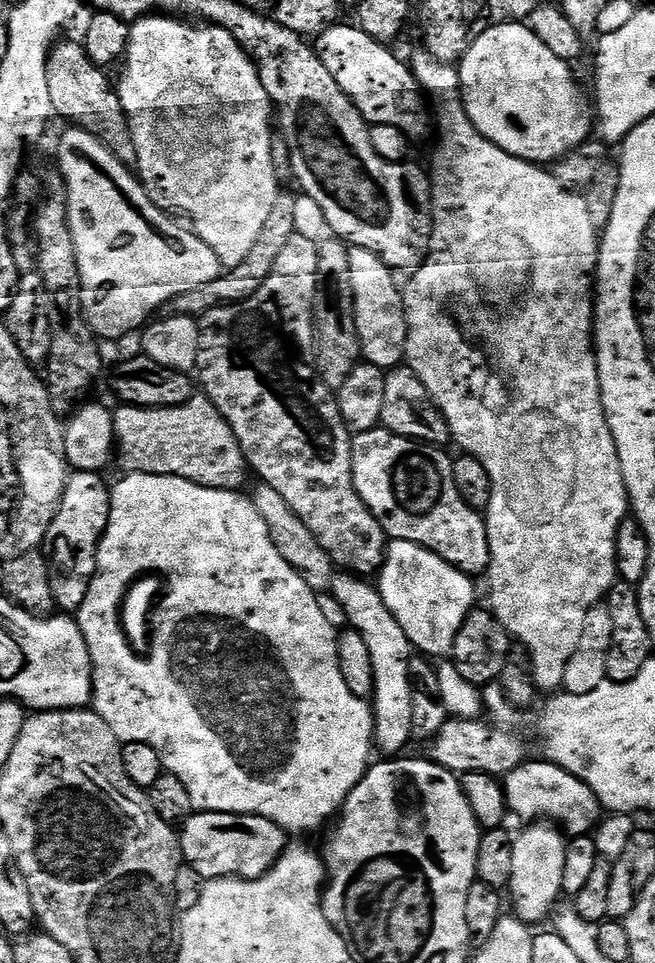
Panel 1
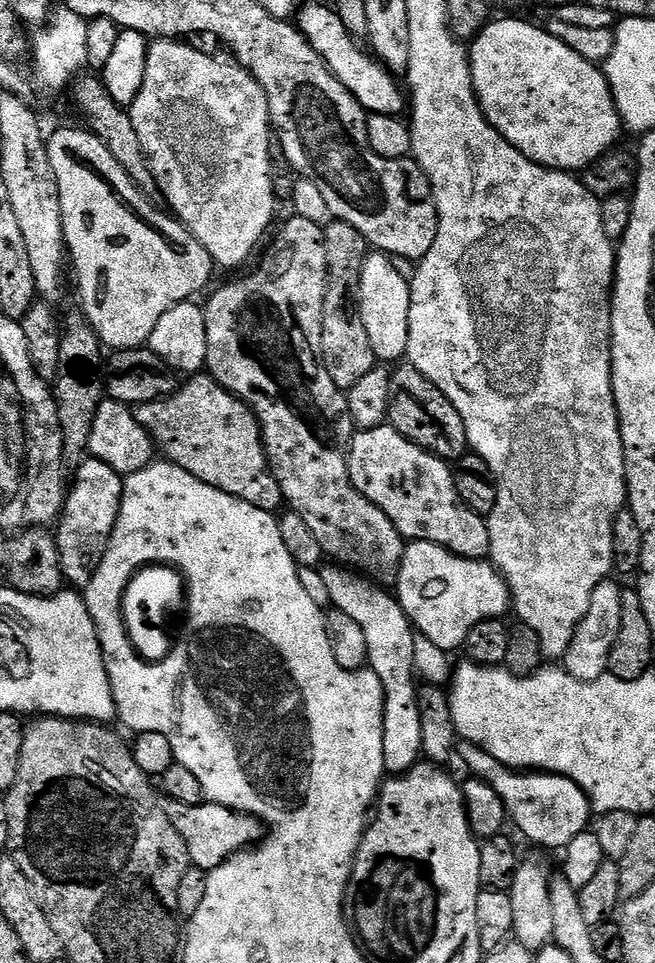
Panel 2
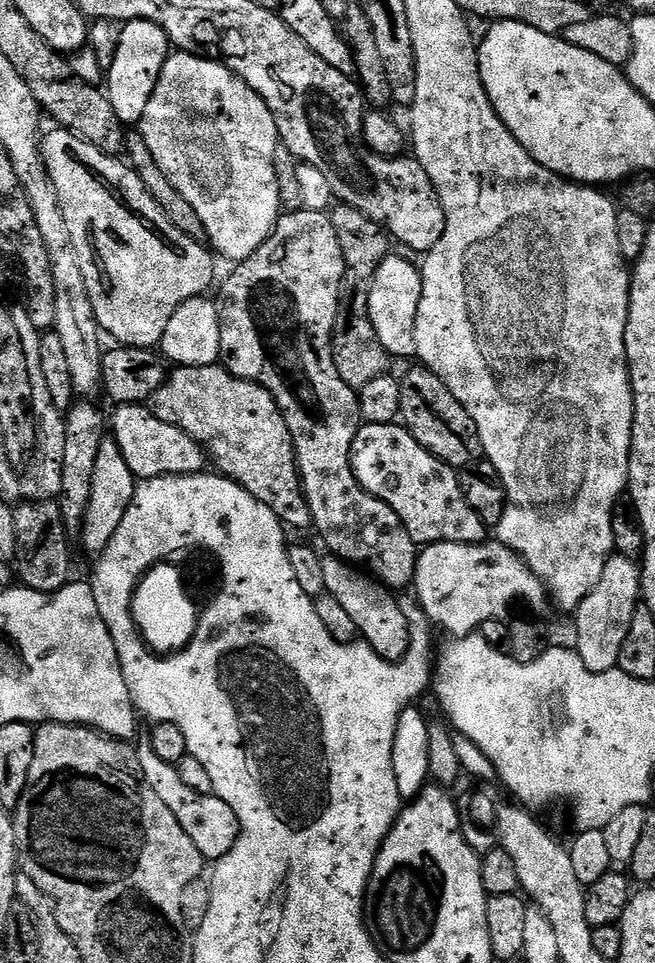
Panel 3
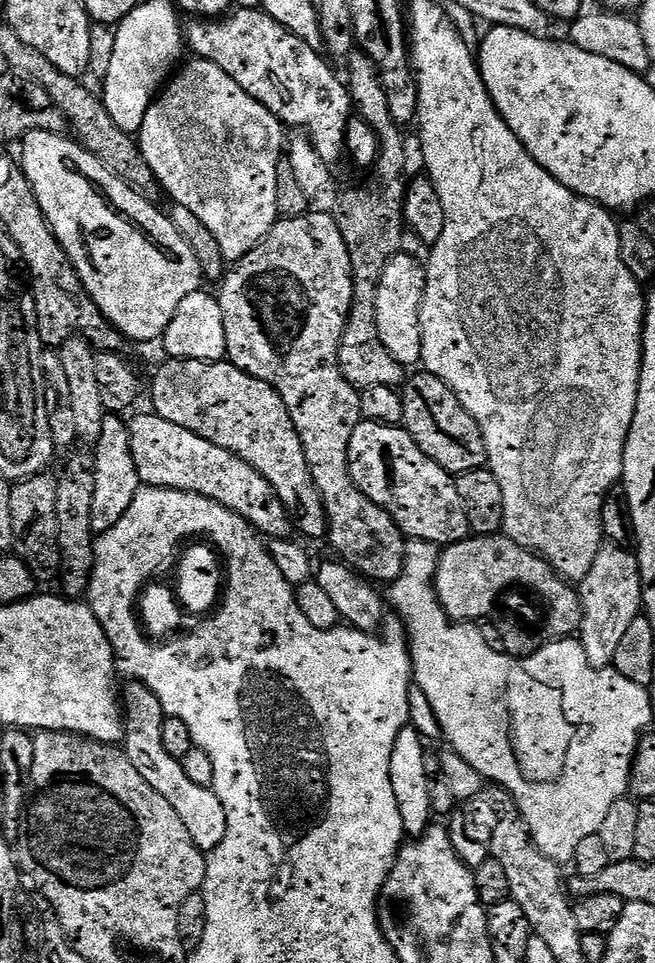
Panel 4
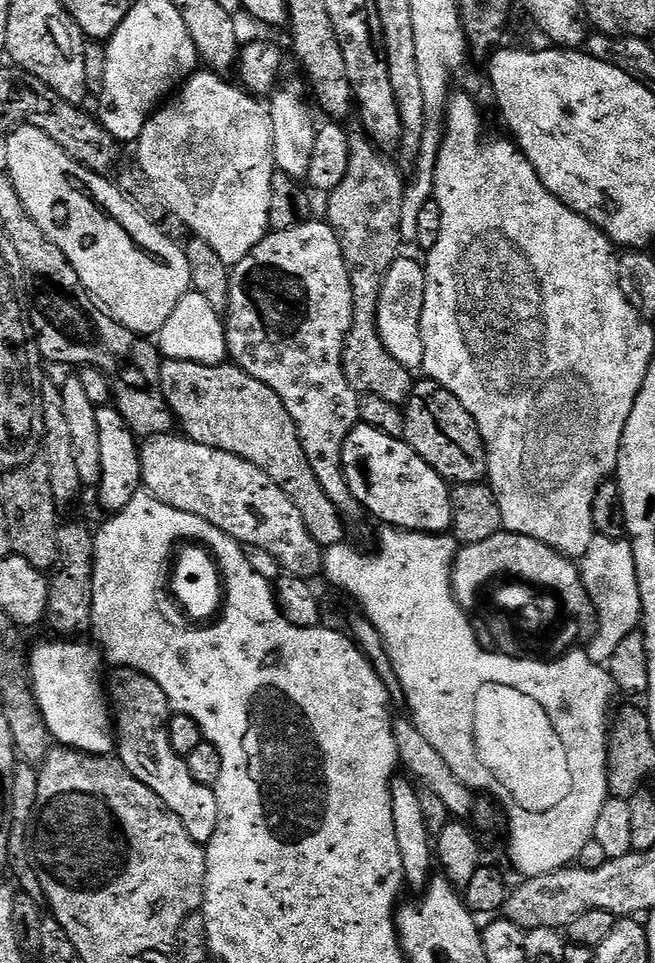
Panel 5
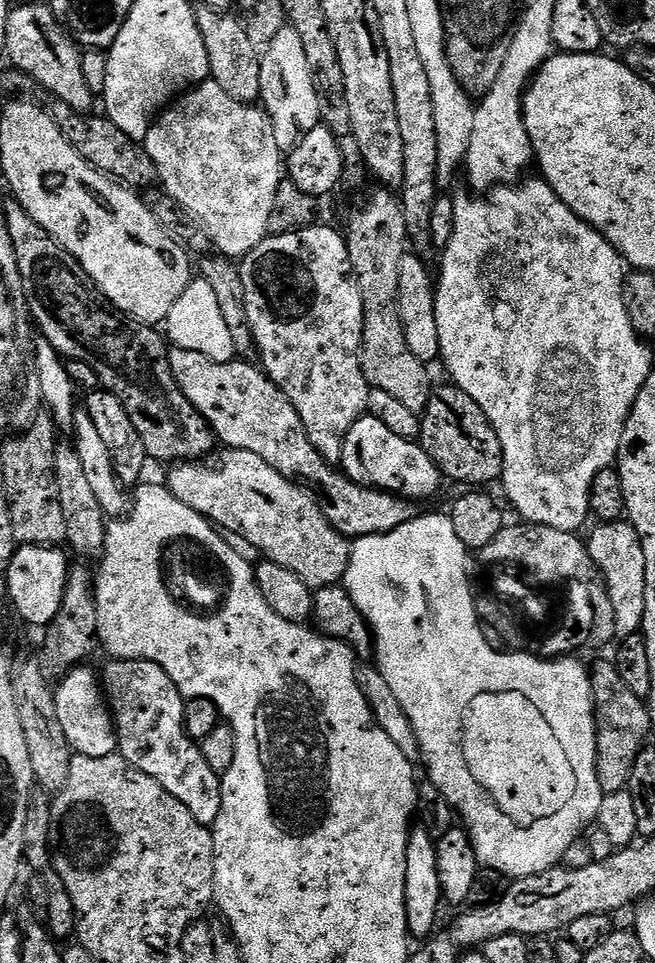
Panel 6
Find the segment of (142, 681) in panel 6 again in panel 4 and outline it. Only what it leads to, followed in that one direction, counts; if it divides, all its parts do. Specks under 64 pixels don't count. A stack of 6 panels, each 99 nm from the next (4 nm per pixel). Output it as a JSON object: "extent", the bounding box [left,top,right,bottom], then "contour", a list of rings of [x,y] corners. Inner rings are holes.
{"extent":[122,682,226,854],"contour":[[[128,682],[122,688],[122,715],[122,747],[130,762],[134,762],[134,770],[138,770],[144,781],[154,786],[154,790],[158,790],[158,794],[162,794],[162,798],[166,798],[166,802],[178,810],[178,818],[182,818],[182,826],[186,826],[190,838],[194,838],[194,846],[198,846],[205,854],[213,852],[222,838],[226,838],[226,810],[211,788],[190,782],[190,778],[186,778],[183,763],[166,754],[166,746],[162,746],[162,726],[166,719],[162,702],[158,702],[156,695],[146,685]]]}

